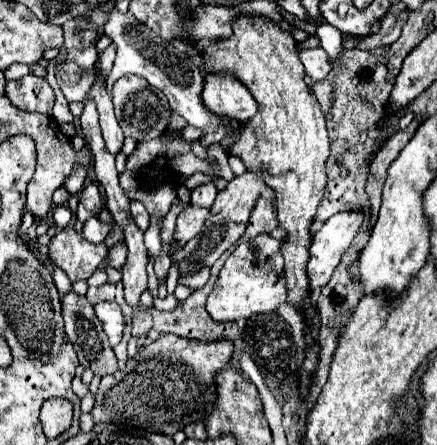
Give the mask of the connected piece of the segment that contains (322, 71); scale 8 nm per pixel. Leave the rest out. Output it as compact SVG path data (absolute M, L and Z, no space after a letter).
M297 44L297 50L299 50L299 58L305 66L305 74L313 80L313 82L321 82L329 76L329 72L333 70L327 54L323 48L301 48Z

